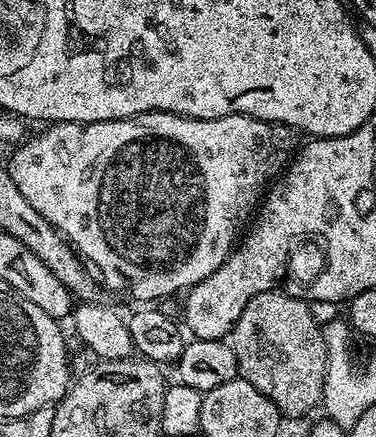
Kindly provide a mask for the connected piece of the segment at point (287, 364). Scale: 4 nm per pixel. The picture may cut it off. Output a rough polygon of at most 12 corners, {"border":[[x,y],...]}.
{"border":[[258,293],[230,342],[239,378],[296,419],[321,406],[307,302]]}

